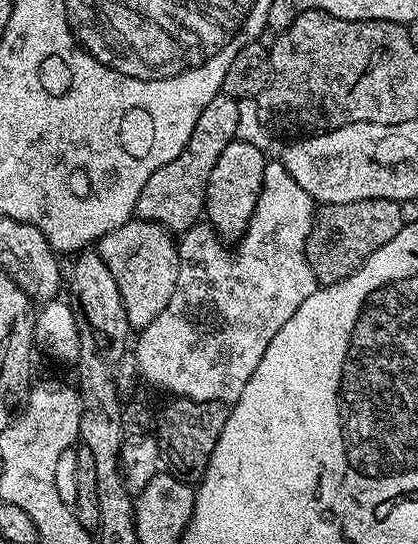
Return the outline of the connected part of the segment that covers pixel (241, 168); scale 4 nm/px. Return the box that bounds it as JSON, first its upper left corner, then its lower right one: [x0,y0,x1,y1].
[205,140,268,240]

